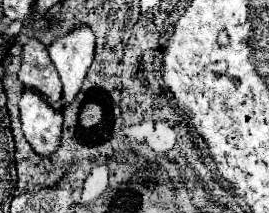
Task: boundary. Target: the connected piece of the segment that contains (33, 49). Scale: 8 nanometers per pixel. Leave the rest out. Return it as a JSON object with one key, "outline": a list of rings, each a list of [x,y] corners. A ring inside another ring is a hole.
{"outline":[[[30,38],[24,44],[22,66],[18,76],[26,88],[38,90],[50,104],[62,98],[62,82],[48,56],[48,48],[36,38]]]}

